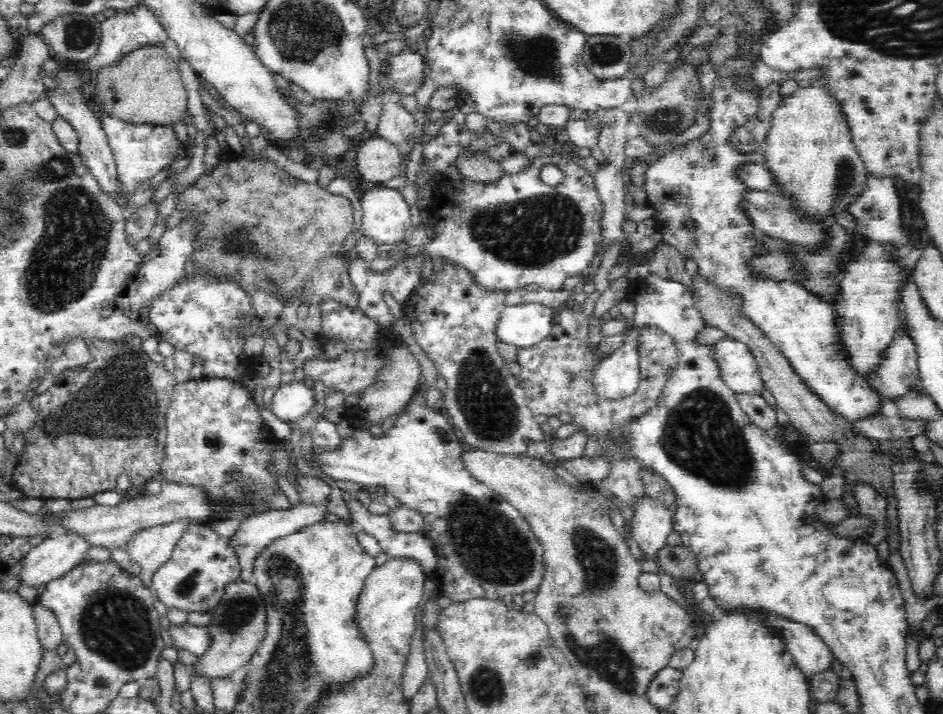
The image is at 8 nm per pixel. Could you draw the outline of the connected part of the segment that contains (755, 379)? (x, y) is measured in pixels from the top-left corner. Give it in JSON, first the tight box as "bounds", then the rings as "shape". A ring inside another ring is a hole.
{"bounds":[708,337,764,393],"shape":[[[722,337],[708,346],[708,355],[716,363],[721,380],[735,393],[761,392],[764,385],[759,366],[748,345]]]}

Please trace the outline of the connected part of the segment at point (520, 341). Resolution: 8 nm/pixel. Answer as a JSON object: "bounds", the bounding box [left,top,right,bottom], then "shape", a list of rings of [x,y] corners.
{"bounds":[497,302,556,346],"shape":[[[525,302],[505,306],[497,322],[497,338],[514,346],[532,346],[550,334],[556,310]]]}

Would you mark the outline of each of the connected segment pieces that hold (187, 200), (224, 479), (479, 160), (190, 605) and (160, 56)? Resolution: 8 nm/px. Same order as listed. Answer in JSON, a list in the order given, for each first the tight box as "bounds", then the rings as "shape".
[{"bounds":[176,159,357,307],"shape":[[[265,159],[259,160],[234,160],[234,162],[226,162],[226,160],[220,160],[218,166],[216,165],[215,173],[213,177],[208,179],[199,179],[184,189],[176,200],[177,208],[183,210],[186,216],[193,214],[193,216],[199,216],[202,232],[200,232],[200,238],[196,242],[196,260],[198,260],[198,267],[206,267],[210,269],[212,273],[224,273],[228,275],[234,275],[238,282],[242,283],[244,287],[248,289],[256,288],[263,289],[268,293],[280,291],[284,294],[288,294],[288,298],[291,298],[291,292],[299,290],[304,287],[302,302],[308,301],[313,304],[319,304],[321,301],[337,302],[341,303],[343,307],[356,307],[357,306],[357,294],[352,287],[352,283],[349,280],[346,266],[344,262],[340,260],[338,251],[343,248],[344,242],[346,242],[347,236],[352,233],[354,228],[354,219],[352,218],[352,206],[349,200],[342,195],[333,195],[326,189],[321,189],[317,183],[305,183],[299,181],[296,177],[291,177],[288,173],[285,173],[278,165],[272,161]]]},{"bounds":[159,380,280,504],"shape":[[[195,380],[178,383],[168,400],[165,414],[167,437],[165,438],[166,458],[162,461],[159,479],[168,482],[201,484],[222,504],[222,500],[232,500],[236,496],[234,482],[253,478],[273,482],[275,479],[265,470],[269,464],[270,448],[280,440],[272,435],[269,427],[261,419],[259,409],[252,396],[242,386],[228,380]]]},{"bounds":[455,151,506,186],"shape":[[[480,151],[476,154],[464,152],[455,165],[466,179],[486,186],[497,185],[506,174],[500,163],[486,159],[486,155]]]},{"bounds":[151,523,241,612],"shape":[[[190,523],[182,530],[182,536],[176,542],[170,558],[152,574],[151,588],[157,600],[160,600],[166,610],[180,610],[180,612],[207,612],[213,610],[222,602],[226,589],[230,583],[240,579],[241,566],[231,537],[218,534],[207,523]]]},{"bounds":[96,43,187,124],"shape":[[[162,43],[143,45],[131,52],[122,54],[112,64],[96,68],[97,96],[105,107],[118,118],[130,122],[147,122],[148,124],[176,123],[187,110],[187,94],[184,88],[176,60],[164,50]]]}]

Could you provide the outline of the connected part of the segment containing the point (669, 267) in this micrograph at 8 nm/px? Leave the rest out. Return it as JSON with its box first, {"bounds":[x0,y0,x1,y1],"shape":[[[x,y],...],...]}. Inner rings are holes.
{"bounds":[650,245,687,283],"shape":[[[660,245],[654,249],[654,260],[650,263],[650,273],[662,280],[683,283],[687,281],[686,261],[673,248]]]}

